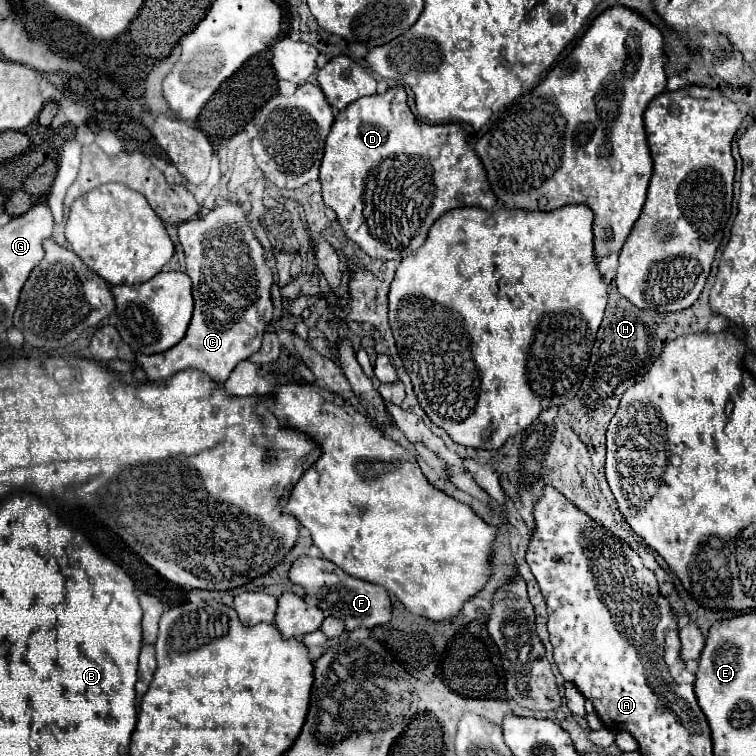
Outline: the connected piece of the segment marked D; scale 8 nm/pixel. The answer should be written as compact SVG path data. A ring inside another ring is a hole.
M400 83L384 95L362 97L336 115L326 137L320 185L324 203L336 211L346 237L376 259L400 259L422 247L432 223L450 209L470 205L490 211L496 205L486 169L468 145L462 125L430 125L418 121L408 107L408 95Z

